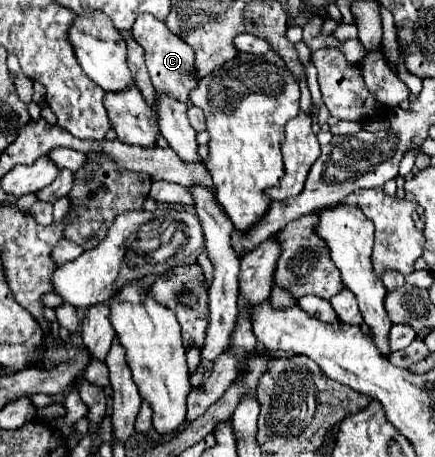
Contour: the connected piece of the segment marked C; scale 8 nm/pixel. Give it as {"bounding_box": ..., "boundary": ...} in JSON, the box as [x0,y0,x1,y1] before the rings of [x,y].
{"bounding_box":[133,16,199,104],"boundary":[[[155,16],[137,18],[137,24],[133,24],[133,38],[145,48],[145,62],[151,74],[151,82],[155,86],[155,102],[165,94],[183,104],[189,104],[189,92],[199,86],[195,50]]]}

